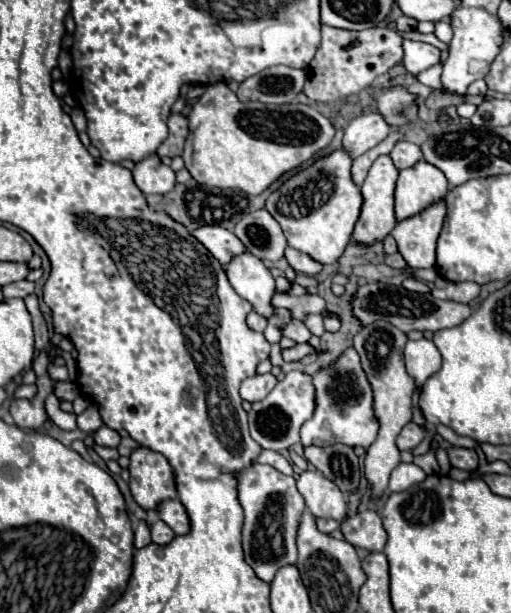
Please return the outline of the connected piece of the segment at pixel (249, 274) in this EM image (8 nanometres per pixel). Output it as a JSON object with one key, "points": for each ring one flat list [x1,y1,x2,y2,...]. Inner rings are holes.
{"points":[[235,256,227,266,227,276,235,292,245,298,257,314,265,318,271,318,275,314,275,308,271,304,271,298,275,294,275,278,257,256]]}

